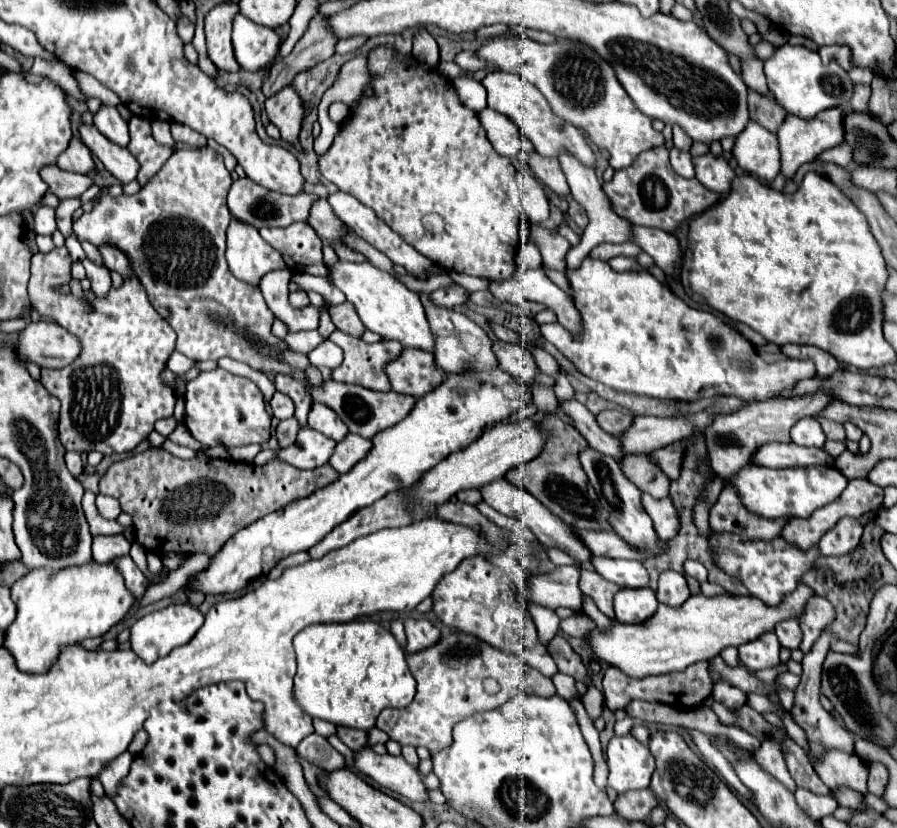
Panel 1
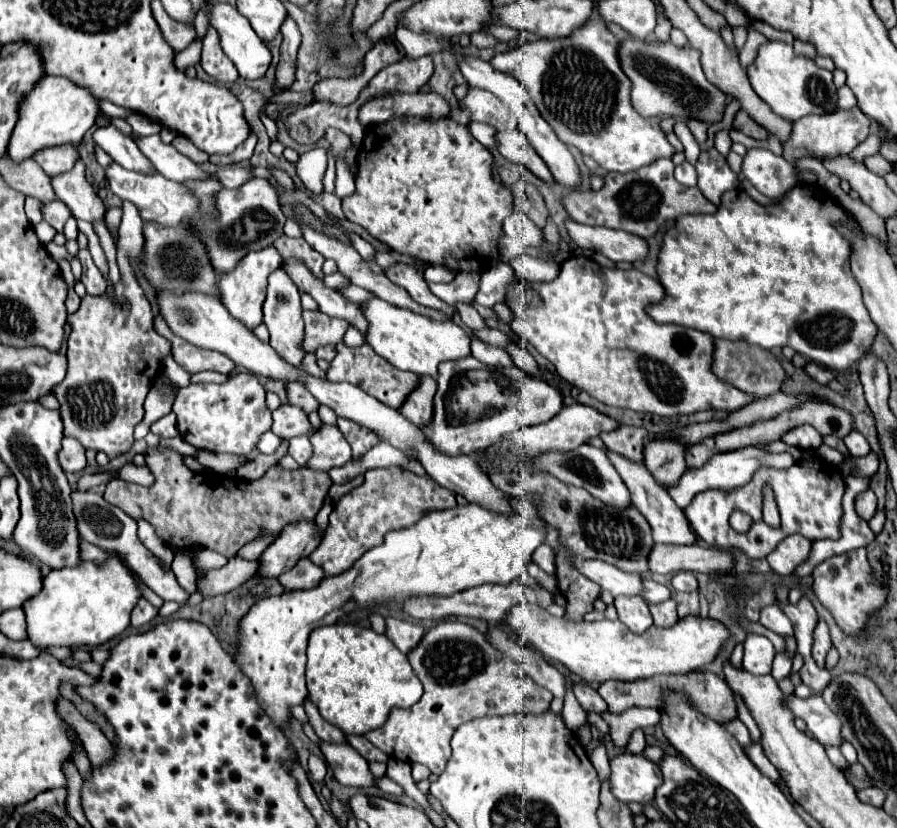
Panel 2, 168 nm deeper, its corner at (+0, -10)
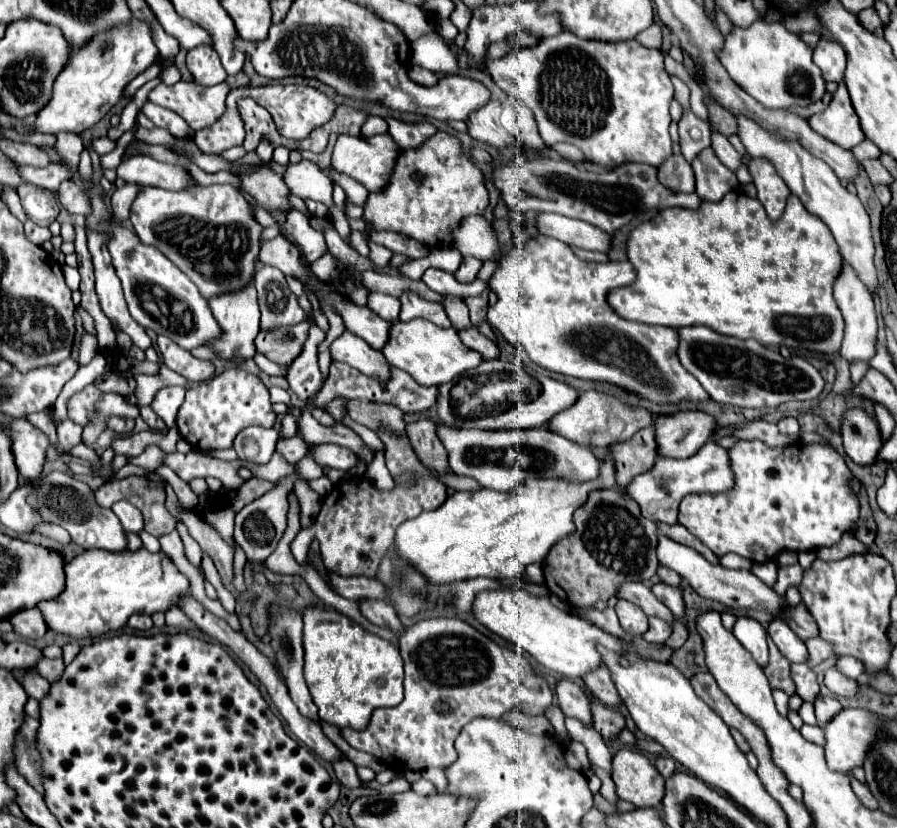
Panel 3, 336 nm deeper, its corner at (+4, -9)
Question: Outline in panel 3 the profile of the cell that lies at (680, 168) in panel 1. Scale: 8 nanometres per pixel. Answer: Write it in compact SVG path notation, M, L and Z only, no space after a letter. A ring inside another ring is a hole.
M673 155L667 159L665 165L659 167L659 179L665 187L673 191L693 193L695 191L695 177L691 165L683 159L683 155Z

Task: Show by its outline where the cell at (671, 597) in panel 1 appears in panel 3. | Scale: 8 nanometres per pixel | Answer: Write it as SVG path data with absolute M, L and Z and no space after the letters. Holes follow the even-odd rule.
M649 617L649 629L647 633L643 633L643 639L647 643L665 643L669 635L671 635L671 627L667 621L659 617Z

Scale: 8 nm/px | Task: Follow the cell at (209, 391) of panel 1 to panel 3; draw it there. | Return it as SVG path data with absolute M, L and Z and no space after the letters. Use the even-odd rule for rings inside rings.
M231 367L213 379L199 383L197 387L187 389L185 401L177 411L177 427L181 437L201 451L231 449L239 431L249 425L273 427L275 413L271 411L269 391L259 381L259 377L247 373L241 367Z

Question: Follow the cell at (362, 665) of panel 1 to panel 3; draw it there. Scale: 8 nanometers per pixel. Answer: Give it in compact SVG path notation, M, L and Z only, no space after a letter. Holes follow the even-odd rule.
M307 609L303 615L303 647L305 647L305 681L311 691L311 697L319 709L321 721L335 725L339 729L351 727L363 731L375 709L395 707L403 699L403 661L399 647L379 635L365 631L361 625L353 623L349 617L337 611L325 609Z

